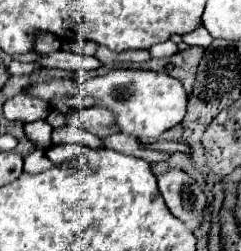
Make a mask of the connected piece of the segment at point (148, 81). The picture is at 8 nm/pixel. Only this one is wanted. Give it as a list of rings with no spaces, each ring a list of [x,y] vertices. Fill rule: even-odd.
[[[110,70],[104,76],[88,78],[86,84],[78,84],[74,80],[54,80],[46,84],[36,84],[26,90],[26,94],[38,96],[46,102],[82,92],[96,96],[98,98],[96,106],[112,110],[116,114],[120,130],[136,138],[158,138],[162,132],[178,126],[186,116],[186,106],[188,106],[188,96],[180,80],[172,78],[166,72],[148,72],[148,70]]]

